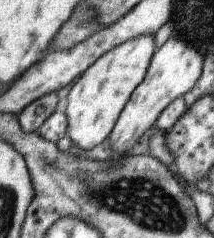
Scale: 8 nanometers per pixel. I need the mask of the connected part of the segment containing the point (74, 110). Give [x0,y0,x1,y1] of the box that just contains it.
[65,33,155,151]

